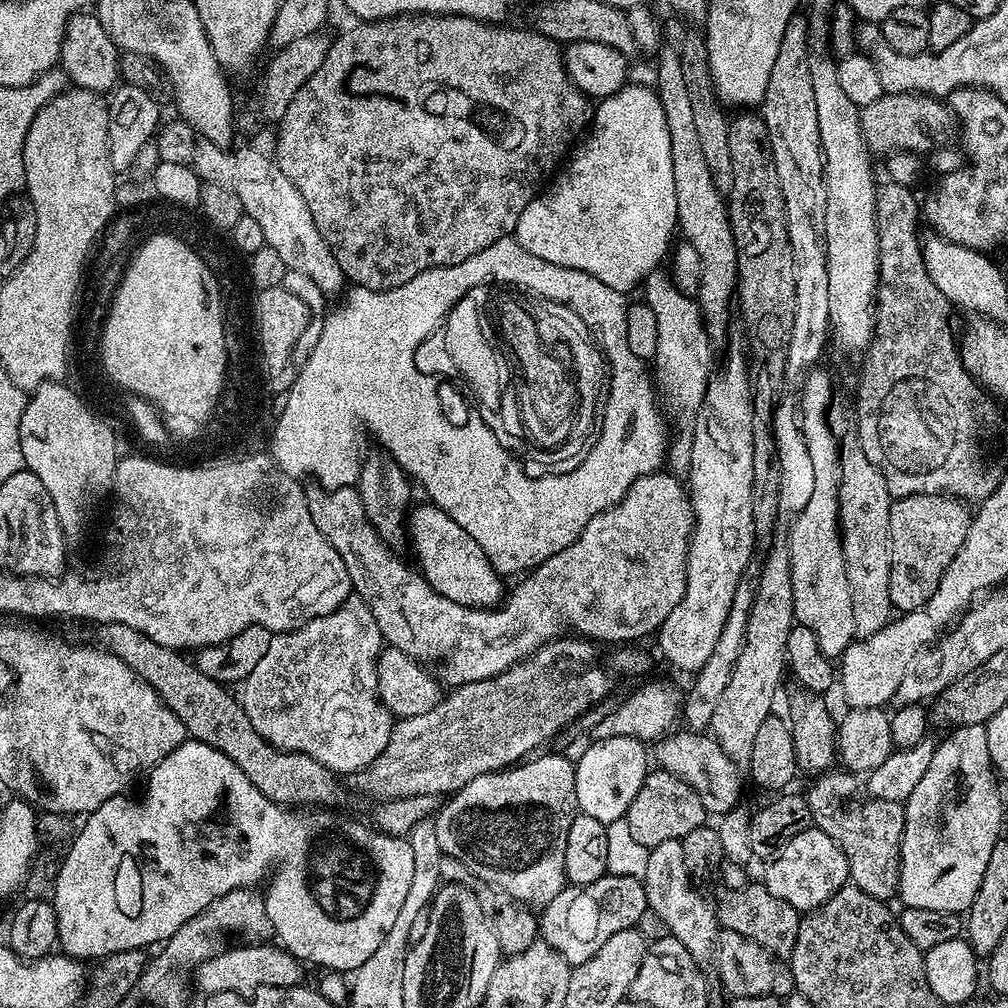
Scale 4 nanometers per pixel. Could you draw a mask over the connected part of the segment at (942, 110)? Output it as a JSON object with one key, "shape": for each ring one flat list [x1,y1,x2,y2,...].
{"shape":[[885,92,874,102,860,108,860,125,864,135,864,145,868,147,869,153,888,158,896,152,928,154,937,146,947,145,948,135,951,132,953,135,954,132,954,117,947,103,935,96,924,96,921,92]]}

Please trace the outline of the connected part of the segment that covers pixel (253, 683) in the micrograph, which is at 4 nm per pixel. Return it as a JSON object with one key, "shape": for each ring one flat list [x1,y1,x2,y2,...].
{"shape":[[353,594,348,597,346,602,342,602,342,606,338,606,338,610,334,610,322,618,314,618,303,624,301,628,295,628,292,632,273,635,266,654,258,661,258,666,254,666,254,671,242,682,244,693,239,693,238,700,243,705,247,718,250,718,251,725,258,730,258,734,267,744,272,744,273,747,283,752,301,752,309,755,310,758,316,759,322,766,328,767,335,774,342,774,342,772,359,774,365,768,369,768,386,750,394,727,394,717,388,711,388,707,380,701,380,691,378,690,378,658,385,647,384,636,378,630,378,622,374,622,374,614,370,614,362,597]]}

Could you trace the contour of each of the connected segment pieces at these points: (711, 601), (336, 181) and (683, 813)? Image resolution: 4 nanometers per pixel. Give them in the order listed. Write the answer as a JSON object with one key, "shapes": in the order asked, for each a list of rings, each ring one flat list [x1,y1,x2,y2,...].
{"shapes":[[[732,352,724,369,718,371,708,382,705,398,694,412,696,421,692,424,690,437,690,464,686,473,688,496,692,500,692,541,686,558,686,590,682,602,670,610,666,622,658,629,660,652,676,668,695,674,699,672,710,654,718,637,722,635,722,626,726,626,726,614,730,614,730,602,734,602,734,590,738,582,745,579,748,563,752,560,752,551,758,548,754,534,754,510,751,501,754,486,754,426,752,425,752,387,748,381,748,361,745,353]],[[423,14,393,16,386,20,369,20,357,23,355,26,357,28,348,28,341,36,337,35,333,39,330,54,326,54,326,62,322,62,322,66,318,66,318,70,314,70,314,74,304,83,302,90,298,90,298,94,294,94,294,102,290,102,286,114,278,121,280,133,276,136,274,159,276,165,282,170,282,174,286,174,286,178,290,178,290,182,294,182,294,186,298,186,298,194,302,194,302,199,306,201,306,207,310,210,310,218,314,218,314,226,318,226,318,230,324,241,330,246,338,266,342,266,345,281,362,288,369,288,375,292,381,292,410,282,427,268,454,268,457,264,464,264,474,254,486,250,486,246,494,246,494,242,511,237,518,226,518,218,522,218,522,210,526,210,528,203,538,194,538,189,541,187,540,175,551,164,558,163,560,159,563,161,569,155,573,145,577,143,578,135,576,136,576,132,581,131,580,133,583,133,591,125,594,104,568,77,568,71,564,68,564,52,561,45,557,41,549,40,547,36,540,35,539,32,528,26,525,28,504,28,508,26,501,26,496,22,475,20,469,16,425,16]],[[652,770,642,782,642,790,634,794,626,819,633,838,651,850,654,846,662,846,662,842,681,841,690,830,705,827,706,813,702,798,698,798,689,784,669,772]]]}

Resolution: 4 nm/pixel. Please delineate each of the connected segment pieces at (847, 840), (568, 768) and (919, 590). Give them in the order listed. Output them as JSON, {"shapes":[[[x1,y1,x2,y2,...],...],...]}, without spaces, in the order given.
{"shapes":[[[829,770,817,775,816,780,806,790,806,797,812,815,812,824,820,828,846,854,848,859,848,875,851,883,874,898,885,902,897,895,900,887,900,843,904,833,904,806,898,800,865,799,865,804,856,801,857,777,847,770]],[[539,756,525,759,523,762,499,772,487,772,470,782,466,782,466,786,462,786,457,792,451,793,447,802,440,808,434,818,436,833,438,834,438,846,442,846,444,855,454,857,458,862,462,862,462,866,470,866,470,870,474,870,474,874,478,874,478,878,490,882,495,888,501,888,503,892,510,894,525,906,546,905,554,898,558,898,560,891,566,887,566,877,564,875,566,836,570,834,570,822,574,822,574,818,578,814,576,791,574,790,575,763,571,759,568,761,564,756]],[[918,494,893,499,890,506,890,602,897,613,917,612,930,598,946,574,946,566,954,562,954,554,962,550,968,527,972,524,969,505,947,494]]]}

